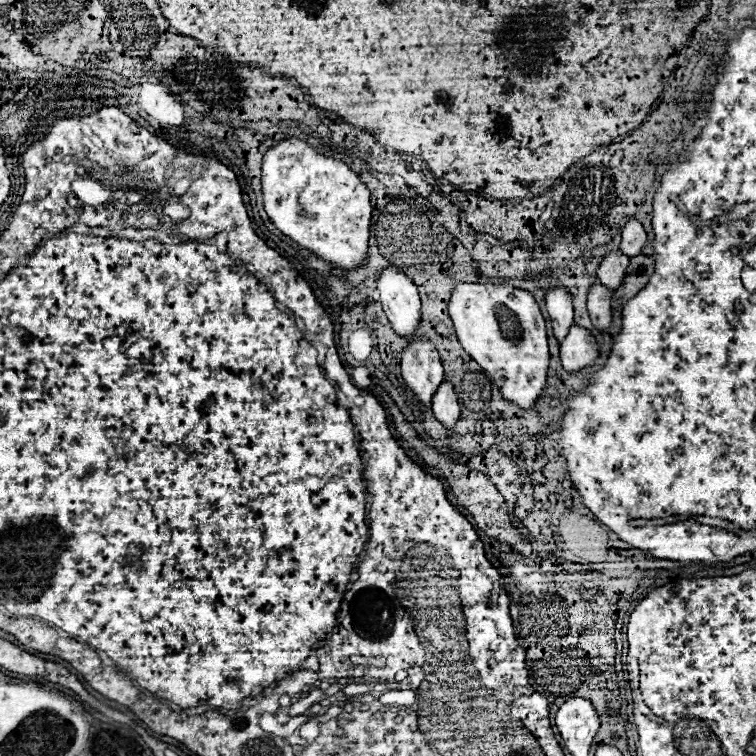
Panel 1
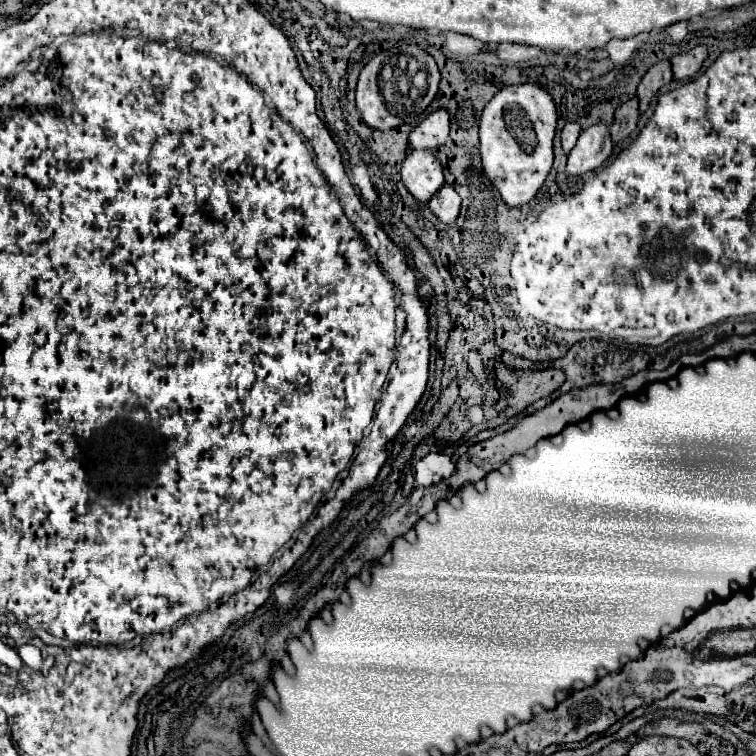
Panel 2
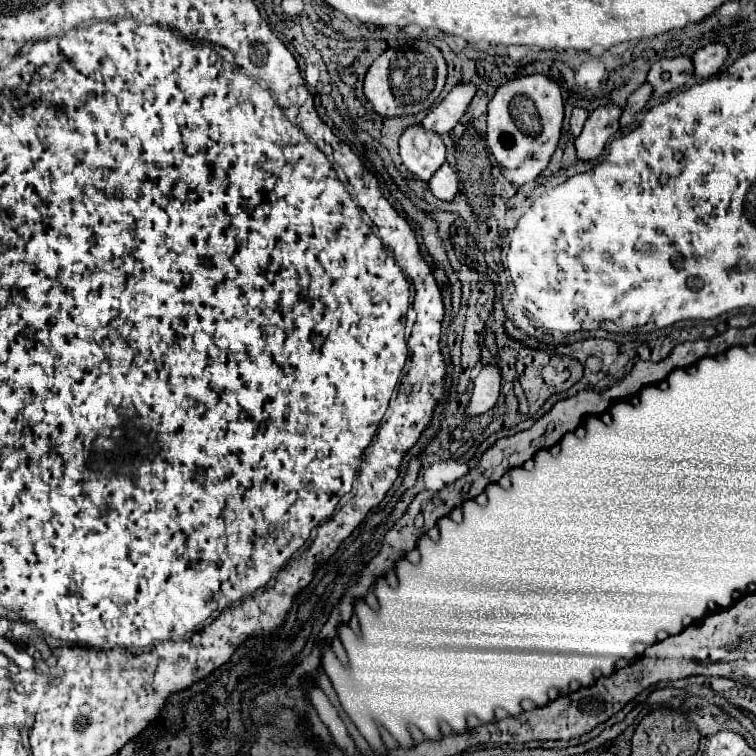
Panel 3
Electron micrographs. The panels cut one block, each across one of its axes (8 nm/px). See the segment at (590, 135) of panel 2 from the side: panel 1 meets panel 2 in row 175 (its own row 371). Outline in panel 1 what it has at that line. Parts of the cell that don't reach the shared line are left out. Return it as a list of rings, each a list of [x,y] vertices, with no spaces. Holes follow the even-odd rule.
[[[572,326],[564,342],[560,344],[560,358],[566,372],[582,372],[590,368],[600,356],[596,338],[582,326]]]

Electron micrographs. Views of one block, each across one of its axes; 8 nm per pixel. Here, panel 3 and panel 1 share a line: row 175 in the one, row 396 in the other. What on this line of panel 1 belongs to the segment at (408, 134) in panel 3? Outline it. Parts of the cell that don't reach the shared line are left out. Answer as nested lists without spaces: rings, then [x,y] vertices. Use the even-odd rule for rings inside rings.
[[[412,338],[402,352],[402,378],[412,394],[420,400],[420,408],[428,410],[432,396],[444,382],[444,370],[434,344],[426,338]]]

